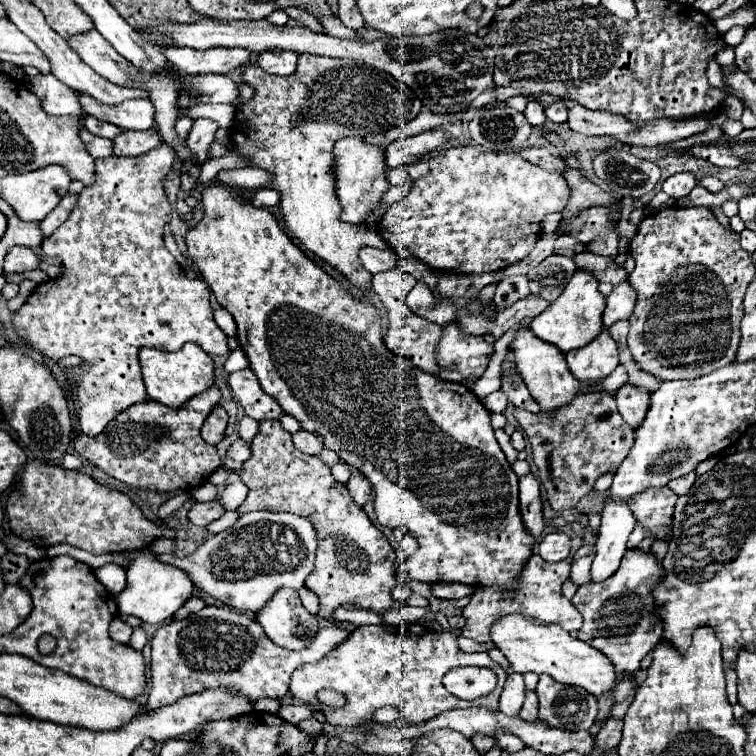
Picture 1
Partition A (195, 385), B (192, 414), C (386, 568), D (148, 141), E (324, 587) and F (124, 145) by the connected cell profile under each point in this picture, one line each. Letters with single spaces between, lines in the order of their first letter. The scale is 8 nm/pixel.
A
B
C E
D F

